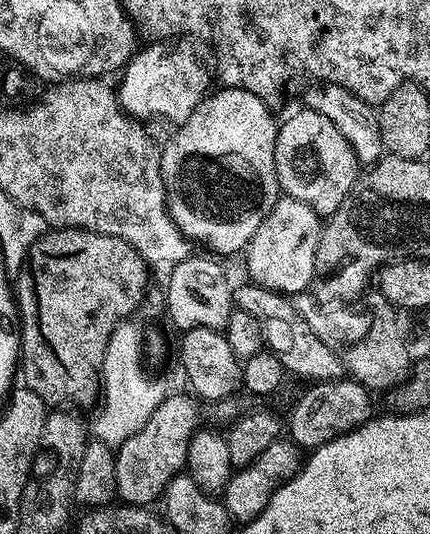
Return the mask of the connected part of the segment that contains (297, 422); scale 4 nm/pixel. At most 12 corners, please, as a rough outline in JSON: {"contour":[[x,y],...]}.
{"contour":[[352,377],[314,382],[289,411],[302,449],[369,422]]}

